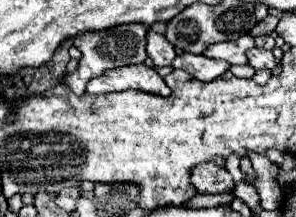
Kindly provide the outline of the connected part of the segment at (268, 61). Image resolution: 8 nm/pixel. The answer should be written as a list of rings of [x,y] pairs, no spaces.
[[[252,48],[252,50],[248,50],[248,60],[250,60],[250,64],[252,64],[256,70],[262,70],[262,68],[274,70],[274,68],[276,68],[276,58],[274,58],[274,54],[268,52],[268,50]]]

